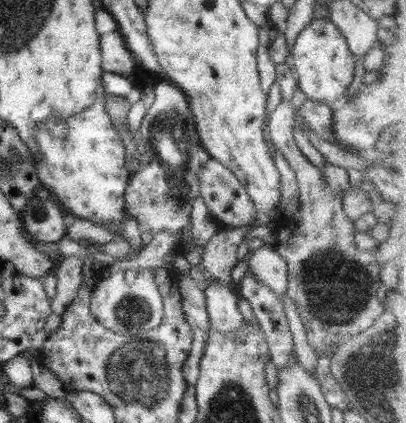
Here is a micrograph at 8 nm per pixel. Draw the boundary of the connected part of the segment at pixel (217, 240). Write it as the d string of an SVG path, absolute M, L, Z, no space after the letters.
M233 227L232 230L217 231L203 248L202 268L206 275L222 286L236 291L238 285L231 279L231 270L237 262L237 248L244 239L248 227Z

